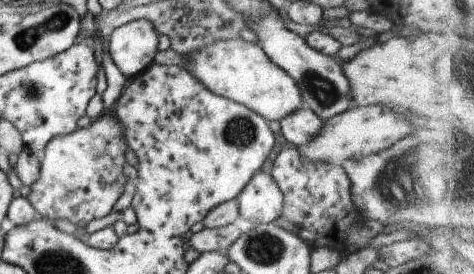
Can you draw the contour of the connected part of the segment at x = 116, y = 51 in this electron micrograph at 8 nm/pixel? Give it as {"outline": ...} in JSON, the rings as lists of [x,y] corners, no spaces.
{"outline":[[[134,19],[117,26],[112,34],[108,52],[112,62],[130,79],[148,69],[158,52],[158,37],[152,22]]]}

